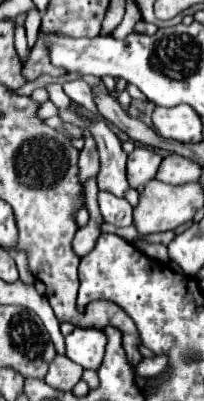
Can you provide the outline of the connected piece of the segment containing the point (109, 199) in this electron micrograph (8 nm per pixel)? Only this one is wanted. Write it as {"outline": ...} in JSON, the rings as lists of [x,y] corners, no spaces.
{"outline":[[[98,192],[98,204],[104,222],[118,228],[132,226],[132,206],[124,198],[118,198],[110,192]]]}

